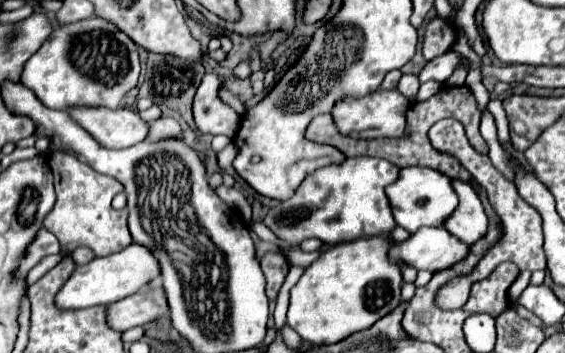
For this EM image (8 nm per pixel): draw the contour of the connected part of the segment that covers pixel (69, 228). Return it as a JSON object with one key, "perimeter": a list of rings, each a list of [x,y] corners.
{"perimeter":[[[53,149],[49,155],[49,167],[55,175],[57,203],[45,219],[45,229],[57,235],[61,241],[61,255],[73,251],[79,245],[87,245],[95,251],[97,257],[113,255],[125,249],[133,239],[127,229],[127,213],[119,213],[111,207],[111,201],[117,193],[123,193],[123,185],[109,175],[97,173],[93,167],[83,165],[73,153]]]}

